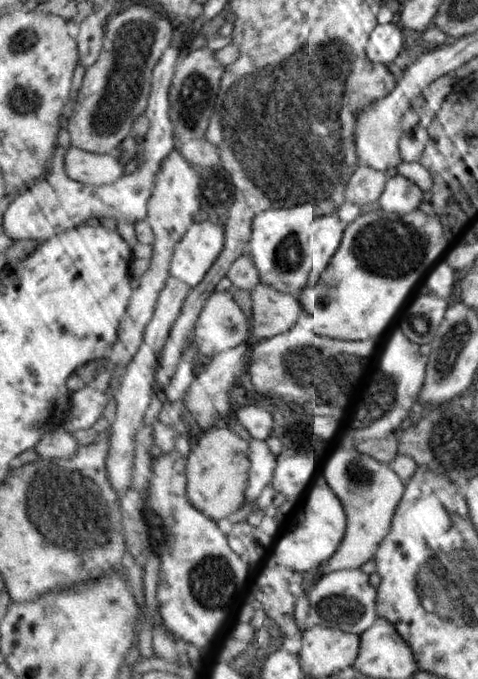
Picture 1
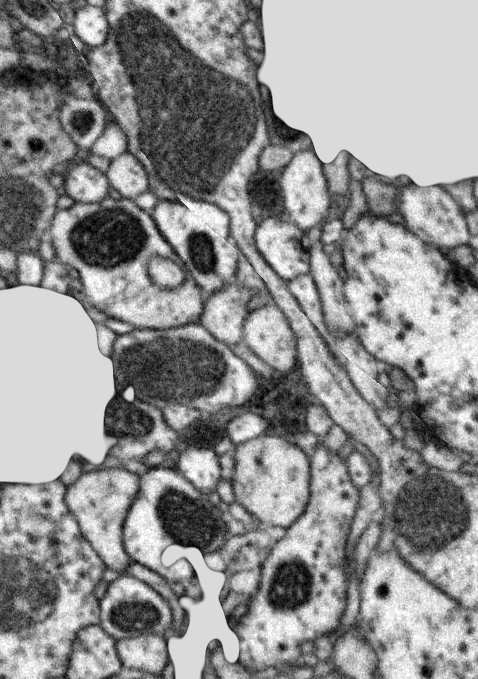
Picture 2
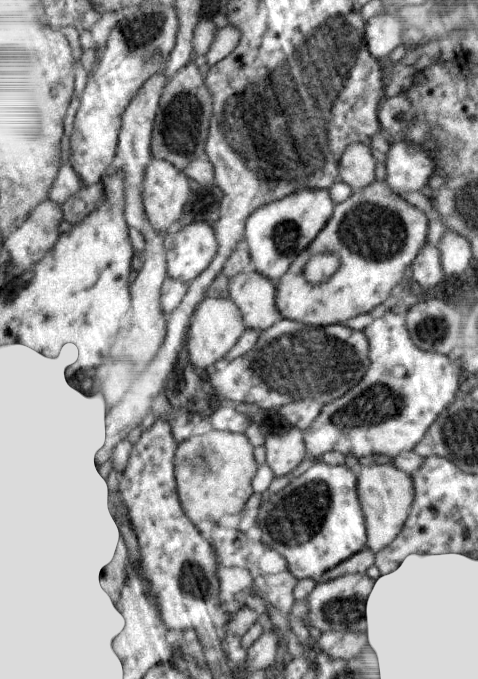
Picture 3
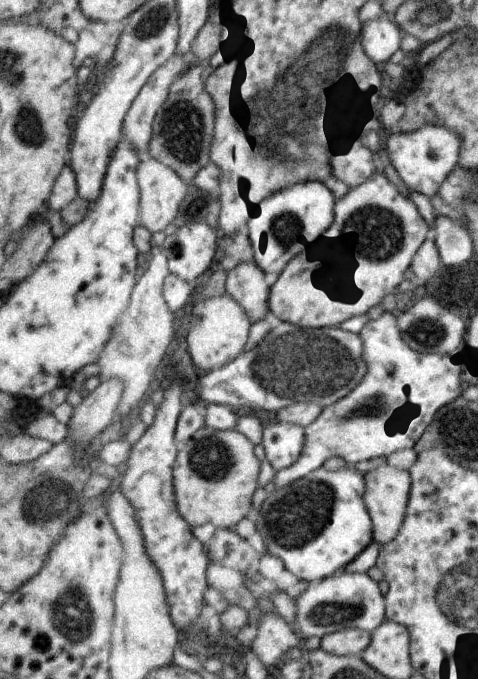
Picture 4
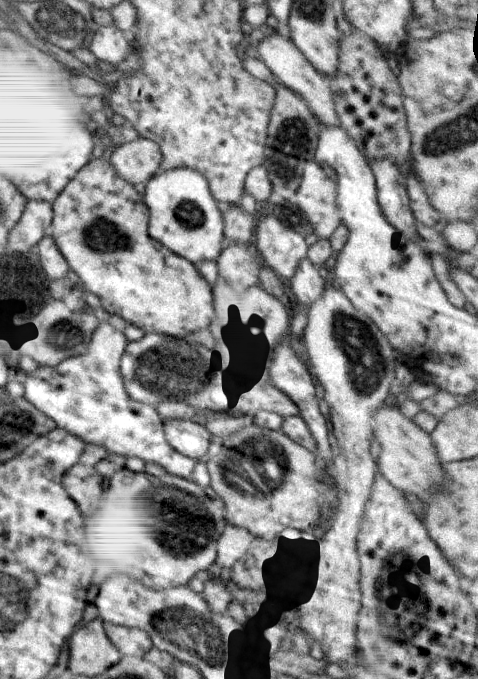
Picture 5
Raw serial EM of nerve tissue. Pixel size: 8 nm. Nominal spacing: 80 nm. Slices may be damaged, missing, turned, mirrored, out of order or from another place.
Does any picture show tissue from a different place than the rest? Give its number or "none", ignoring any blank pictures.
none

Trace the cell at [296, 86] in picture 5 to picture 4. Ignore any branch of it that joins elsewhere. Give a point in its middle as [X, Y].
[136, 128]

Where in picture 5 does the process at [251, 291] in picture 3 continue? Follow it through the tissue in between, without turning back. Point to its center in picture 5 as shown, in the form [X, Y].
[237, 266]

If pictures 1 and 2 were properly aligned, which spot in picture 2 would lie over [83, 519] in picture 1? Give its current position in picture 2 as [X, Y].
[410, 528]

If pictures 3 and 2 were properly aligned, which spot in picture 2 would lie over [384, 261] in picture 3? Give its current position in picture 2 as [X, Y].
[99, 268]

